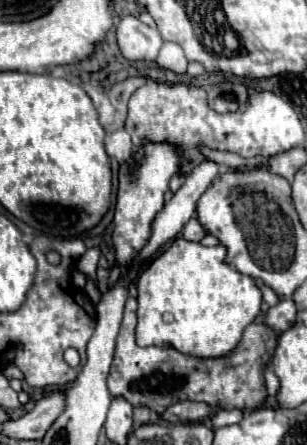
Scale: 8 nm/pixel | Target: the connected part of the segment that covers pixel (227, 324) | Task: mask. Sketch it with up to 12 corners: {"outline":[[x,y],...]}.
{"outline":[[185,238],[137,280],[137,344],[227,356],[261,312],[223,246]]}

